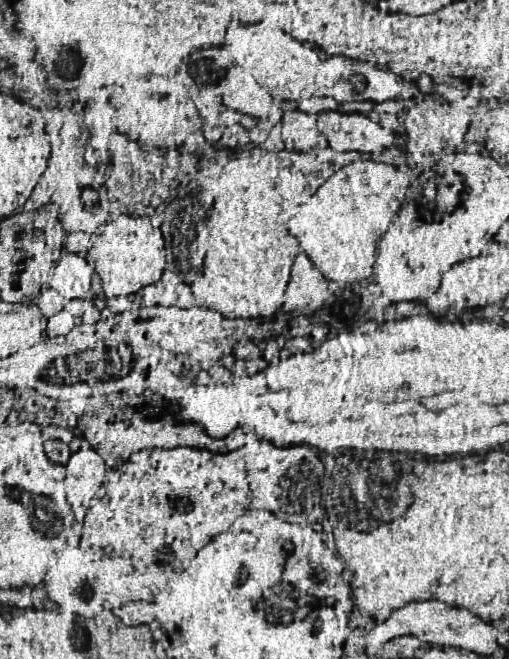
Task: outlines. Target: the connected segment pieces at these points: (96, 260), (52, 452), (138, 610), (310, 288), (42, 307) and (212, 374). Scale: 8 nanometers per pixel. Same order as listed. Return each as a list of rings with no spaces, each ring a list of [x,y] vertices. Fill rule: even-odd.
[[[119,216],[91,234],[91,248],[87,252],[89,264],[101,280],[107,296],[133,296],[143,286],[157,282],[167,266],[165,240],[161,230],[149,218]]]
[[[45,438],[45,452],[55,462],[65,462],[69,456],[69,446],[57,438]]]
[[[133,602],[133,604],[121,606],[115,616],[117,616],[117,620],[121,620],[121,624],[125,624],[125,626],[151,624],[151,622],[157,618],[157,616],[155,616],[155,606],[153,606],[153,604],[141,604],[141,602]]]
[[[299,252],[293,258],[291,278],[287,284],[285,298],[283,298],[283,312],[303,316],[321,304],[323,304],[321,276],[311,266],[309,258],[303,252]]]
[[[51,288],[41,290],[41,294],[37,296],[37,308],[39,308],[41,316],[45,316],[45,318],[59,312],[63,306],[65,306],[65,298]]]
[[[213,364],[211,368],[201,370],[195,376],[195,384],[197,386],[217,386],[217,384],[231,384],[231,382],[233,382],[231,372],[225,366],[221,366],[221,364]]]

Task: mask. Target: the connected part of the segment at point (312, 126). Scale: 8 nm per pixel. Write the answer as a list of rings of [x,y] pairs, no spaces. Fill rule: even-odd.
[[[291,110],[285,114],[281,122],[281,134],[287,150],[299,154],[315,150],[321,142],[321,134],[317,130],[317,116],[301,110]]]

